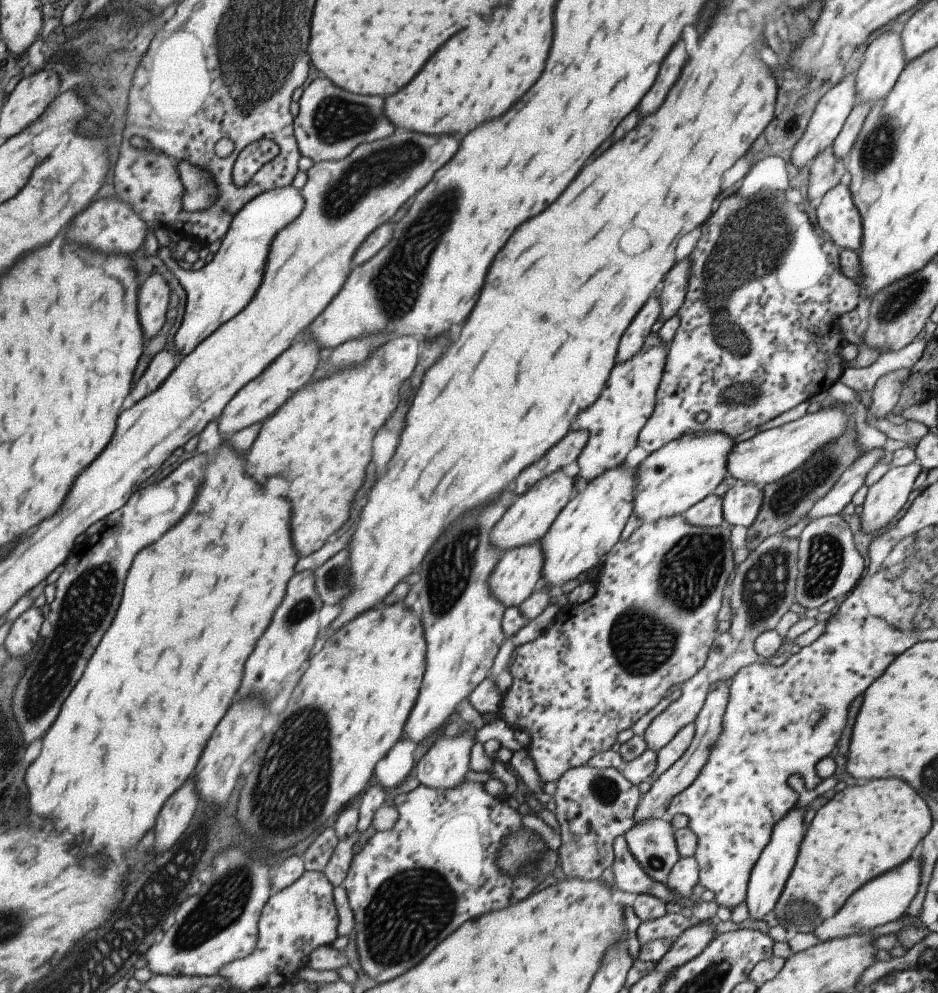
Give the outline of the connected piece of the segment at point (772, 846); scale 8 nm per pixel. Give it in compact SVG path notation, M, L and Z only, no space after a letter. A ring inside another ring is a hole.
M798 807L790 808L777 822L771 827L769 840L759 853L753 868L751 869L744 902L748 908L748 918L750 920L760 920L773 910L774 904L781 894L781 889L793 868L799 845L805 834L805 824L803 824L804 809Z

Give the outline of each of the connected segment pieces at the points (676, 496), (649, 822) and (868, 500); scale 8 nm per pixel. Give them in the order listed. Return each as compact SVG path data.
M703 431L680 436L650 452L635 468L638 484L632 512L643 523L681 515L690 506L713 493L726 477L727 455L733 446L733 438L728 434Z
M646 818L633 823L622 835L642 871L649 878L664 883L679 858L670 821Z
M916 461L900 467L890 466L877 482L867 487L858 516L863 532L877 532L897 516L921 471Z

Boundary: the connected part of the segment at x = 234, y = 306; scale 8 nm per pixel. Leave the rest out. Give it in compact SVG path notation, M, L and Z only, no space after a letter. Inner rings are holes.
M291 185L271 189L252 198L235 213L218 250L198 270L181 269L167 246L158 248L157 256L186 293L184 314L171 344L178 359L189 354L214 330L245 308L259 286L272 236L301 212L303 203L300 191Z

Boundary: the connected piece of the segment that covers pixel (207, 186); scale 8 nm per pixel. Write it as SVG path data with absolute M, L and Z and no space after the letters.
M188 161L178 164L180 183L182 184L182 207L187 212L205 210L216 198L216 186L208 171L192 165Z

